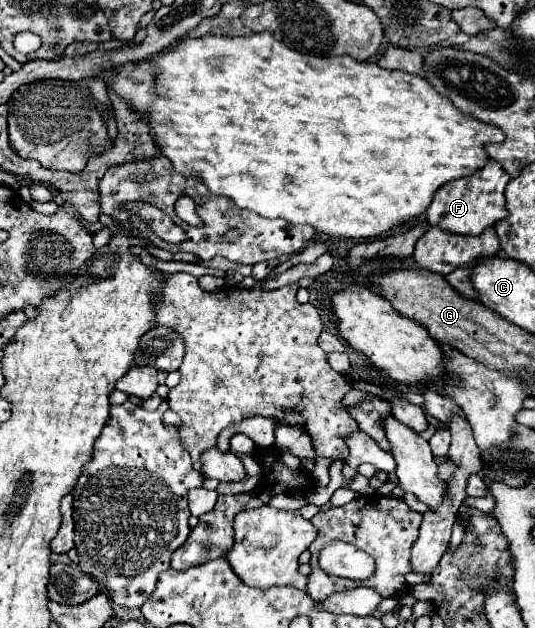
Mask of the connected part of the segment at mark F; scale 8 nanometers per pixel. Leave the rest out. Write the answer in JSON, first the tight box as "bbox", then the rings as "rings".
{"bbox":[427,159,511,235],"rings":[[[489,159],[483,169],[477,169],[475,173],[471,173],[467,177],[441,185],[441,189],[437,189],[433,201],[427,209],[429,225],[437,225],[445,231],[461,233],[461,235],[483,233],[483,229],[493,227],[497,221],[507,217],[503,191],[505,191],[505,185],[509,179],[511,179],[509,173],[505,173],[505,169],[497,161]]]}

